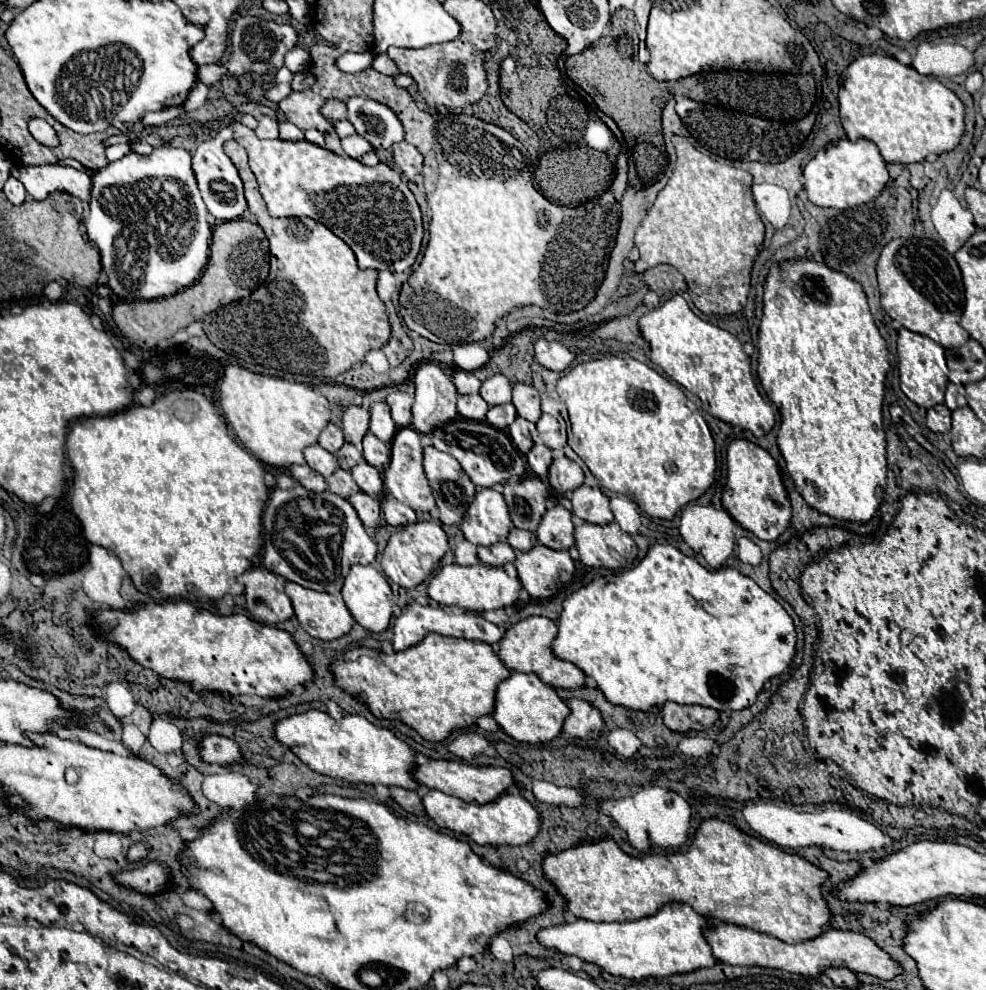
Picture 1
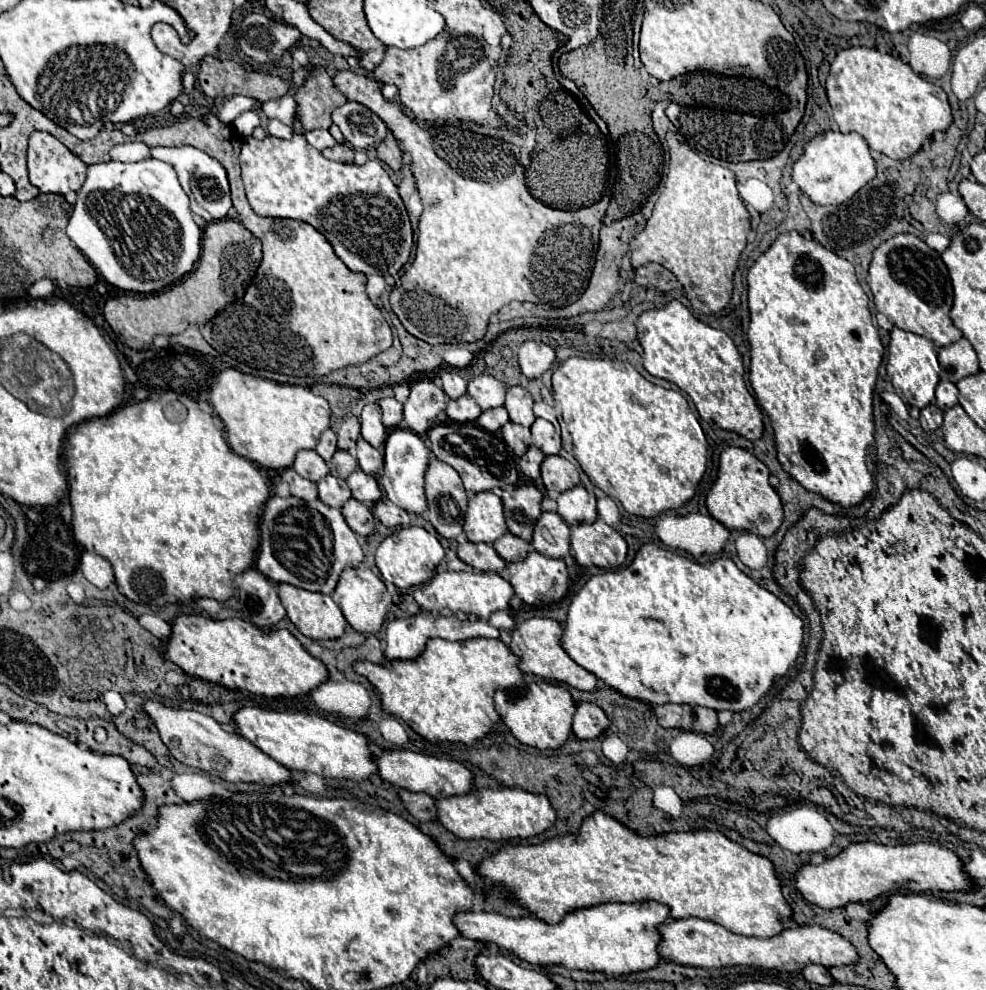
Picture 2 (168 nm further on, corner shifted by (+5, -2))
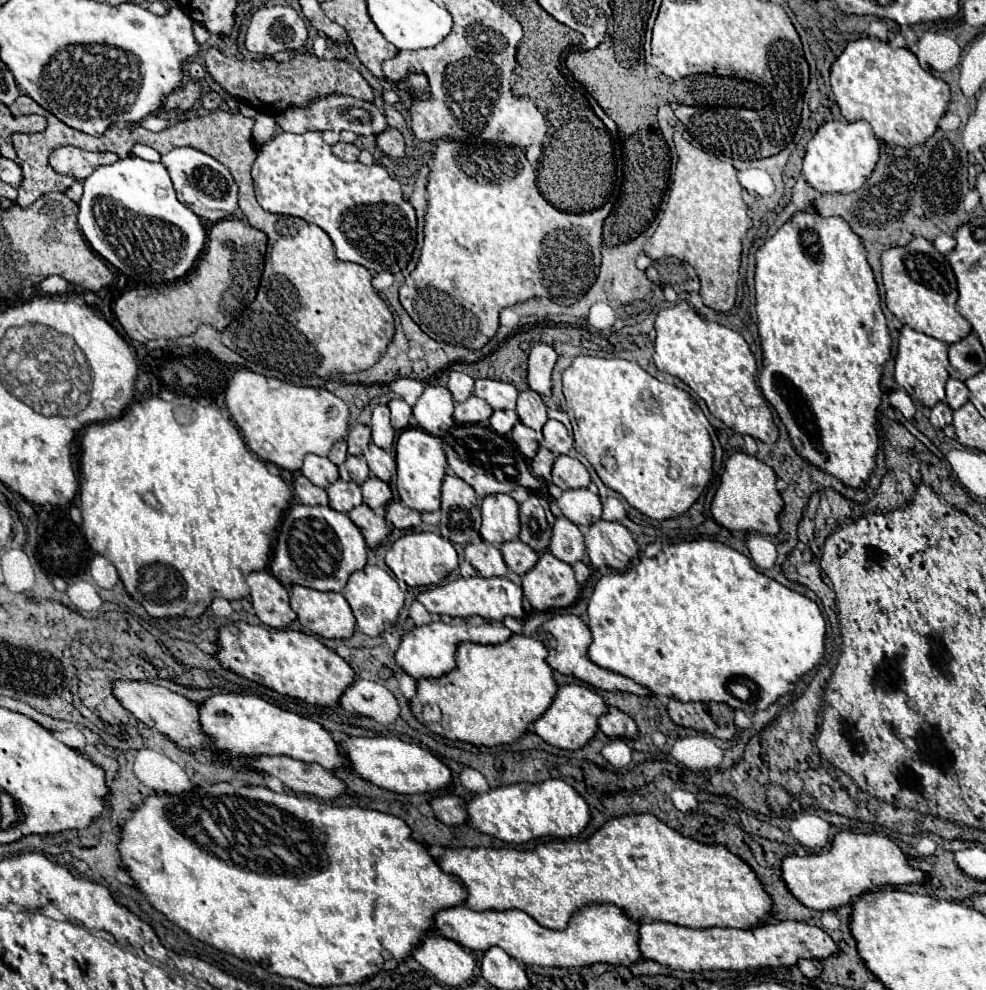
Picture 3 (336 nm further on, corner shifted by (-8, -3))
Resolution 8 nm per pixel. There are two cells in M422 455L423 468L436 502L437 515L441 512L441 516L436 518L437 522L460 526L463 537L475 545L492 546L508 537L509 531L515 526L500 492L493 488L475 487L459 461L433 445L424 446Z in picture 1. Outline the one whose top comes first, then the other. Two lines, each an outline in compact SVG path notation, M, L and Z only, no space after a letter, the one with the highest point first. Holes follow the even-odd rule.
M429 445L423 447L422 455L423 468L436 502L437 515L441 512L441 516L436 518L437 522L442 525L460 526L469 504L476 496L477 487L471 482L469 475L463 471L459 461L451 454L441 452L435 446Z
M477 488L474 500L463 516L460 530L468 542L492 546L505 540L514 527L504 496L493 488Z

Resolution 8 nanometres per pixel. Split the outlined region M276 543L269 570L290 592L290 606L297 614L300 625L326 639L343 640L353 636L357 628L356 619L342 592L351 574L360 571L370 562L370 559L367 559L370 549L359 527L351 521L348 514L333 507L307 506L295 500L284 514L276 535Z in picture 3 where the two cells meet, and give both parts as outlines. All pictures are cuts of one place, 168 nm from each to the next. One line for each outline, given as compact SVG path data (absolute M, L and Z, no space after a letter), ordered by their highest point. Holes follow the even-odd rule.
M293 501L284 514L276 535L276 543L269 570L288 591L292 585L301 585L317 591L343 592L351 574L360 571L370 562L370 559L367 559L367 552L370 553L370 549L359 527L351 521L348 514L341 513L330 506L307 506L300 501Z
M292 585L290 606L300 625L326 639L343 640L353 636L356 619L342 592L323 592Z

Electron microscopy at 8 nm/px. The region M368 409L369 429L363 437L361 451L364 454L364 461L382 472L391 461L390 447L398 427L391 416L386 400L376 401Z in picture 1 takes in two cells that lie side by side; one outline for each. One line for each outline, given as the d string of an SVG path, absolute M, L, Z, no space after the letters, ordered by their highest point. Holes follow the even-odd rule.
M386 400L374 402L368 409L370 411L368 432L375 434L387 446L391 446L398 427L391 416L391 410Z
M367 432L362 440L361 451L364 454L364 461L378 468L380 472L388 467L391 461L391 446L379 440L375 434Z

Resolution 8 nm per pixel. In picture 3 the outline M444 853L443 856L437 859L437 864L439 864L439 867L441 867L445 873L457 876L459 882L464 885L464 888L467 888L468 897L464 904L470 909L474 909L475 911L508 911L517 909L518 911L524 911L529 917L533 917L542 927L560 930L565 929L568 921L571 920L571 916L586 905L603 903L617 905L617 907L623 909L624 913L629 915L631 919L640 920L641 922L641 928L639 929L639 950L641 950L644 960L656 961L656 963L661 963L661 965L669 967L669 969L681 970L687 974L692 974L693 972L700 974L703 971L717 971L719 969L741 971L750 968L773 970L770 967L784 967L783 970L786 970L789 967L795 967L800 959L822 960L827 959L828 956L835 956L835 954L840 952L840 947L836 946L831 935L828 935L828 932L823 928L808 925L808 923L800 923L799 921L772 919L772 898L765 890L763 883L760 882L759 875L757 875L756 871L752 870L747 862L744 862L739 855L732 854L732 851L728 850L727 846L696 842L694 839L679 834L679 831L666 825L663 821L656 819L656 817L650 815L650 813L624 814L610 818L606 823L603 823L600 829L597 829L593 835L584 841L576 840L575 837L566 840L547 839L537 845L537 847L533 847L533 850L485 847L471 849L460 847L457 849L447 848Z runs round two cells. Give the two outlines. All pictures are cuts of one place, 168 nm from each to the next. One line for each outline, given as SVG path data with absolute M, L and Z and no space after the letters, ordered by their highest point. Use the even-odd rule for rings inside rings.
M650 813L641 814L624 814L622 816L613 817L603 823L600 829L597 829L593 835L585 839L584 841L576 840L574 838L568 838L566 840L560 839L547 839L544 842L533 847L531 849L515 849L515 848L485 848L478 847L475 849L460 847L457 849L447 848L444 851L444 855L437 859L439 867L447 874L457 876L459 882L467 888L468 897L465 901L465 906L475 911L508 911L511 909L517 909L518 911L524 911L533 917L539 925L547 927L547 929L560 930L565 929L568 925L568 921L571 920L571 916L582 907L591 904L603 904L610 903L617 905L620 909L623 909L626 915L629 915L631 919L644 921L664 921L666 923L674 923L674 925L684 925L685 927L692 927L693 929L709 928L709 927L731 927L734 929L749 930L754 927L759 927L770 923L772 919L772 898L771 895L765 890L765 886L759 880L759 875L756 871L752 870L748 866L747 862L744 862L739 855L732 854L732 851L728 850L727 846L720 846L720 844L705 844L694 841L694 839L685 837L685 835L679 834L679 831L673 829L673 827L666 825L663 821L656 819L654 815Z
M771 919L770 923L743 930L731 927L693 929L664 921L644 921L639 929L639 950L644 960L656 961L669 969L687 974L705 971L741 971L750 968L795 967L800 959L827 959L840 952L840 947L823 928L793 920Z

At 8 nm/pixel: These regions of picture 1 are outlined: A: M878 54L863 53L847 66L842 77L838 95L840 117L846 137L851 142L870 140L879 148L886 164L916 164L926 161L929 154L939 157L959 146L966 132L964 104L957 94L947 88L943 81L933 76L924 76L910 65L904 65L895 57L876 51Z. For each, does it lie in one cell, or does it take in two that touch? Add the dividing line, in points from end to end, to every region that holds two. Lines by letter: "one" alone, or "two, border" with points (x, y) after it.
A: one

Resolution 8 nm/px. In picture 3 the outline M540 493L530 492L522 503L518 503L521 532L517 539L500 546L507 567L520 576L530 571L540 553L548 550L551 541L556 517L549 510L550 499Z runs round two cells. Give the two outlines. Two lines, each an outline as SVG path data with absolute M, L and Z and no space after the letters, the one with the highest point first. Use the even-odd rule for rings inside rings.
M530 492L522 503L518 503L521 519L521 532L518 538L527 543L537 554L548 550L556 518L549 510L550 499L540 493Z
M519 538L503 543L500 546L500 551L503 554L505 563L507 563L507 567L520 576L530 571L540 556L527 543L519 540Z

